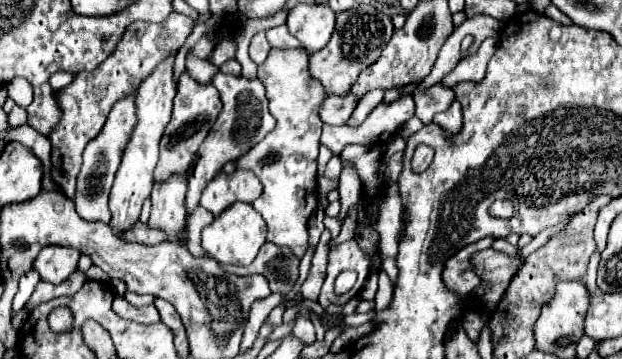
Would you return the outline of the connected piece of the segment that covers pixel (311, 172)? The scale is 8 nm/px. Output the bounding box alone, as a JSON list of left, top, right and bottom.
[237,49,327,259]

